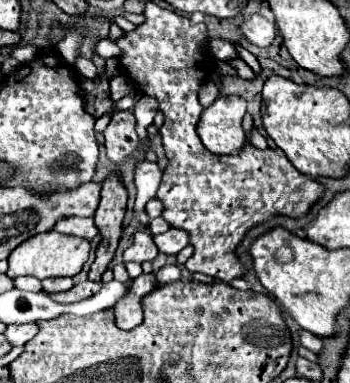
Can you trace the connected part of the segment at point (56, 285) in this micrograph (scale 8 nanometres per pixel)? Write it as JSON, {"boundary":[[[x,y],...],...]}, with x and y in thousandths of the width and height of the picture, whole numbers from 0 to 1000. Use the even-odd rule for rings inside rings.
{"boundary":[[[129,726],[129,731],[117,731],[117,742],[123,742],[129,762],[186,762],[186,757],[209,752],[203,726]]]}

